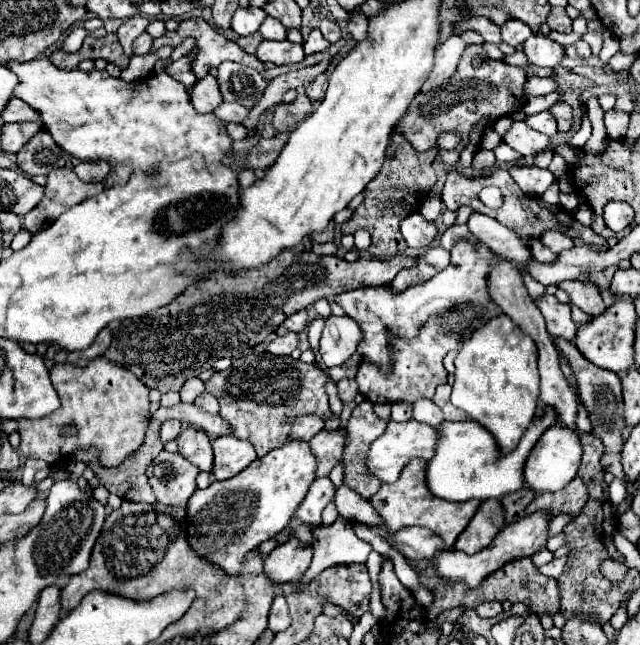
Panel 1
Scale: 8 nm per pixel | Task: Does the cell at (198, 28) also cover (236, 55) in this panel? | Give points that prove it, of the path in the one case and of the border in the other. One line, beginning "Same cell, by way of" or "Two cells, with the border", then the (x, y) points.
Same cell, by way of (206, 37), (221, 51)

